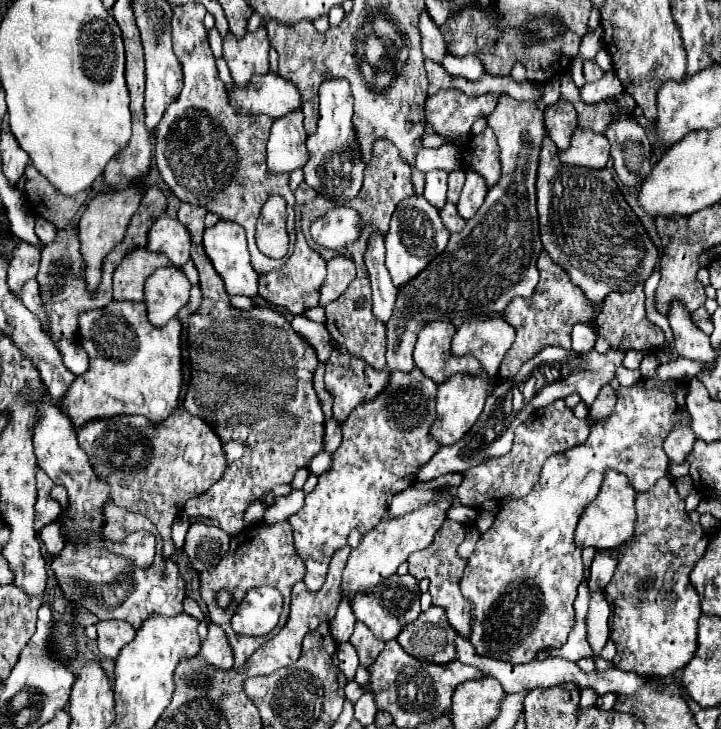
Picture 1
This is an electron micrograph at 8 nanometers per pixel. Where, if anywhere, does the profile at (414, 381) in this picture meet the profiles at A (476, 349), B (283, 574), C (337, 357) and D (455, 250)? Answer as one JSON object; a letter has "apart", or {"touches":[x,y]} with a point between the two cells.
{"A":"apart","B":{"touches":[296,550]},"C":{"touches":[368,400]},"D":{"touches":[401,371]}}

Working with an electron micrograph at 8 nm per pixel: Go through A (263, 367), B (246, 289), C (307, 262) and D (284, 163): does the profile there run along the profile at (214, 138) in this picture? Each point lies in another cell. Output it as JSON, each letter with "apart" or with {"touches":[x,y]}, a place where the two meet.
{"A":{"touches":[195,204]},"B":{"touches":[246,241]},"C":{"touches":[275,267]},"D":{"touches":[265,153]}}

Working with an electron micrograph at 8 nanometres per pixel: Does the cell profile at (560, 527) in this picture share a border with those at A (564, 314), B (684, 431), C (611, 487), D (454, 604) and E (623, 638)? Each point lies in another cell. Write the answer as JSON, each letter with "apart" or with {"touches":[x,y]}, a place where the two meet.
{"A":"apart","B":{"touches":[666,437]},"C":{"touches":[596,497]},"D":{"touches":[466,599]},"E":{"touches":[652,486]}}

